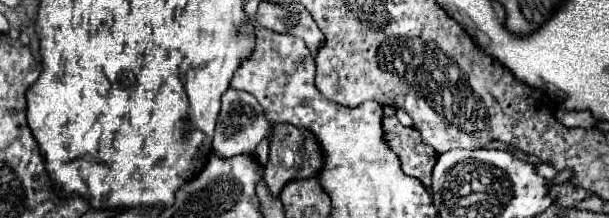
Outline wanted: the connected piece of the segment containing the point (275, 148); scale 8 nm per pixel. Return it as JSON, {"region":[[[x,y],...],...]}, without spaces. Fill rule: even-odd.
{"region":[[[288,123],[274,125],[268,141],[270,141],[270,159],[264,167],[264,181],[274,195],[280,193],[286,181],[318,175],[318,169],[322,167],[322,153],[318,153],[318,143],[314,141],[314,135],[308,129],[300,129]]]}

